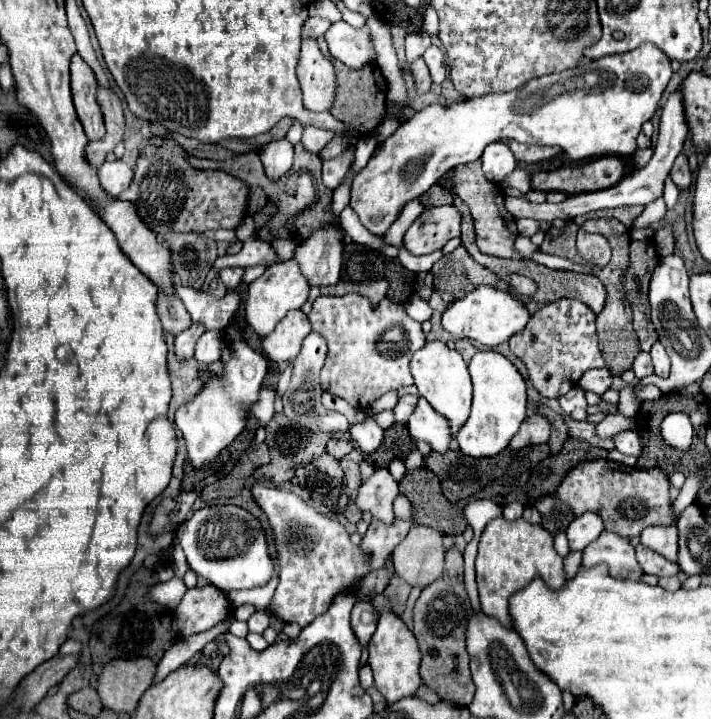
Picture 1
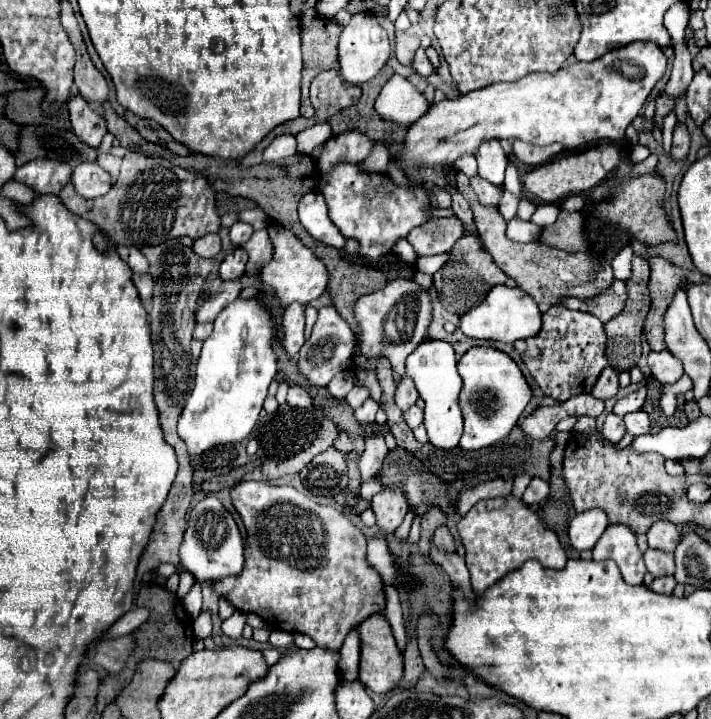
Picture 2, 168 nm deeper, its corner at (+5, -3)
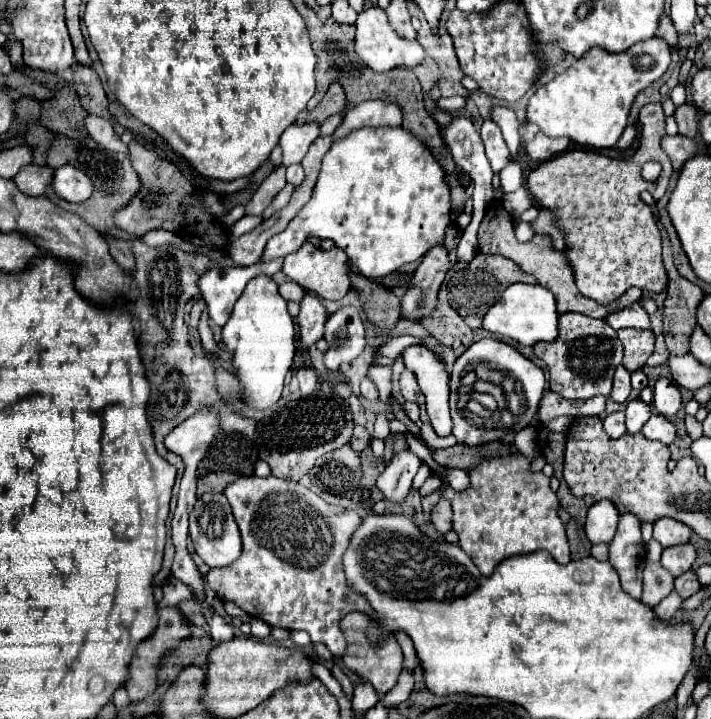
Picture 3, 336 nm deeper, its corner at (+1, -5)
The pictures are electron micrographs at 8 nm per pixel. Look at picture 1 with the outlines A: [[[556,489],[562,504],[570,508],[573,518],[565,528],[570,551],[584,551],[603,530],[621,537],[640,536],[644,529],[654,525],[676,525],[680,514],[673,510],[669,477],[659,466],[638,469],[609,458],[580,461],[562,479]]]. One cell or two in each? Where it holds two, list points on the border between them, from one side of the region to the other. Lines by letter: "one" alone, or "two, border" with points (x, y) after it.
A: two, border (573, 517), (589, 510), (595, 511), (602, 518), (605, 529)

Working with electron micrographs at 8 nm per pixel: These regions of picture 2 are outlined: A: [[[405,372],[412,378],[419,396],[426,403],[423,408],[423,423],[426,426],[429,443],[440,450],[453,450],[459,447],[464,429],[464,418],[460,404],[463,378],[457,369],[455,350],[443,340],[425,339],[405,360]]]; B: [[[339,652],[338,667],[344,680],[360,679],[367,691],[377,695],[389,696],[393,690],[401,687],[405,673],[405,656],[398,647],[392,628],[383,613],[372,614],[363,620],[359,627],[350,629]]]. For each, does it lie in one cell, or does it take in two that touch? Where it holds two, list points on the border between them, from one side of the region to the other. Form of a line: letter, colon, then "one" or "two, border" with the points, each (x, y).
A: one
B: two, border (359, 627), (360, 653), (359, 678)

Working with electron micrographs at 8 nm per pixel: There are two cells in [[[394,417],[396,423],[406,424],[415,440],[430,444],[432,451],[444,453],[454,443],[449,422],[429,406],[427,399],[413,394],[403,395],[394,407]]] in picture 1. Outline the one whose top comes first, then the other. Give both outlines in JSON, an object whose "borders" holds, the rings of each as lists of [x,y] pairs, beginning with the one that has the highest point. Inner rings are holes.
{"borders":[[[[408,394],[403,395],[398,400],[398,403],[394,407],[394,417],[396,423],[407,424],[407,420],[415,411],[415,407],[417,405],[418,399],[420,396]]],[[[418,399],[415,411],[407,420],[406,426],[415,440],[427,442],[432,451],[437,453],[444,453],[454,443],[450,435],[449,422],[429,406],[427,399]]]]}

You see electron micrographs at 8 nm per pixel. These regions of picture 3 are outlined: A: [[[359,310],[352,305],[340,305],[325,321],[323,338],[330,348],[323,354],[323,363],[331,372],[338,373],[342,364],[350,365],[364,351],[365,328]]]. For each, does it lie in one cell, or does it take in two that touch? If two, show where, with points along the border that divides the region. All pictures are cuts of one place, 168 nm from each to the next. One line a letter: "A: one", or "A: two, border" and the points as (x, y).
A: one

